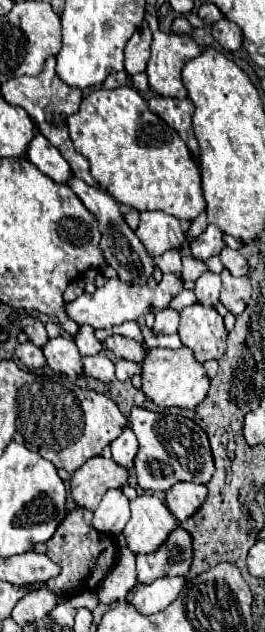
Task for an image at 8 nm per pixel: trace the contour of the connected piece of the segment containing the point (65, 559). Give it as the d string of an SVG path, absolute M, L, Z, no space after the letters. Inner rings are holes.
M76 508L68 512L68 516L62 520L62 526L58 526L54 538L46 542L48 546L48 556L62 566L62 574L58 578L48 580L48 590L52 590L58 598L58 602L70 598L72 594L78 594L82 590L96 590L110 566L114 564L114 558L118 554L118 546L114 538L106 534L98 534L90 526L92 512L86 508Z

